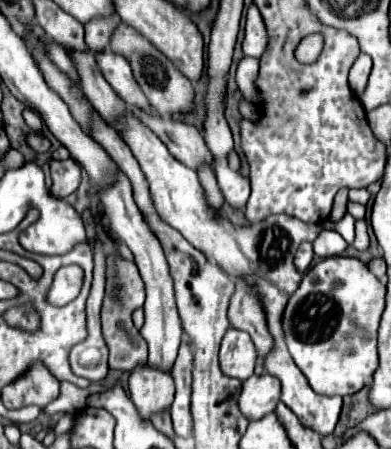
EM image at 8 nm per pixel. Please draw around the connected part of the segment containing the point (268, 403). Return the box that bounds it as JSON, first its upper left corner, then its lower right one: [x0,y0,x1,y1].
[240,373,280,421]

